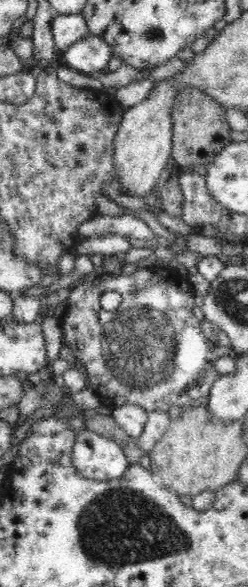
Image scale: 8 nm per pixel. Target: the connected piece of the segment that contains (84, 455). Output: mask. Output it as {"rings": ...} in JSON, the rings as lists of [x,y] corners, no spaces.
{"rings":[[[87,428],[76,438],[71,462],[83,478],[121,480],[130,466],[121,446]]]}

